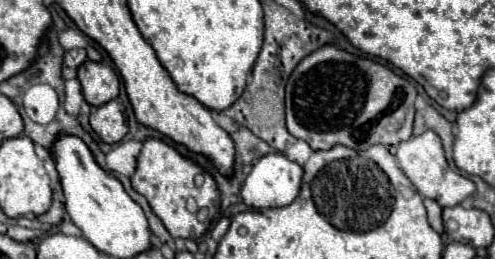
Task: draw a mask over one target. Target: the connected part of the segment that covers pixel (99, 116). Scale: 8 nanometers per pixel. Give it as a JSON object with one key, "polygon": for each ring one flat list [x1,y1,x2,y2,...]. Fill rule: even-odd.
{"polygon":[[108,101,100,107,94,109,90,115,90,125,94,133,104,141,104,143,118,143,126,133,128,125,124,119,124,107,118,101]]}

